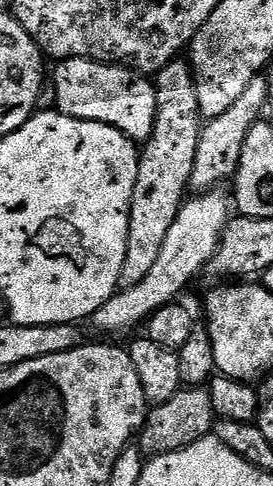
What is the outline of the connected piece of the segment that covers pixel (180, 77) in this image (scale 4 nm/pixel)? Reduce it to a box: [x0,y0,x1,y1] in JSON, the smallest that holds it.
[120,60,204,289]

